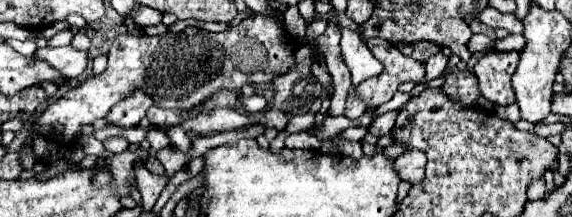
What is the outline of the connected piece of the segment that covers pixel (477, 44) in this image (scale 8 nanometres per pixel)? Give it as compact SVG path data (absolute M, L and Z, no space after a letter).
M479 33L474 34L472 37L472 54L478 52L485 52L491 48L491 44L493 44L493 39L490 37Z

